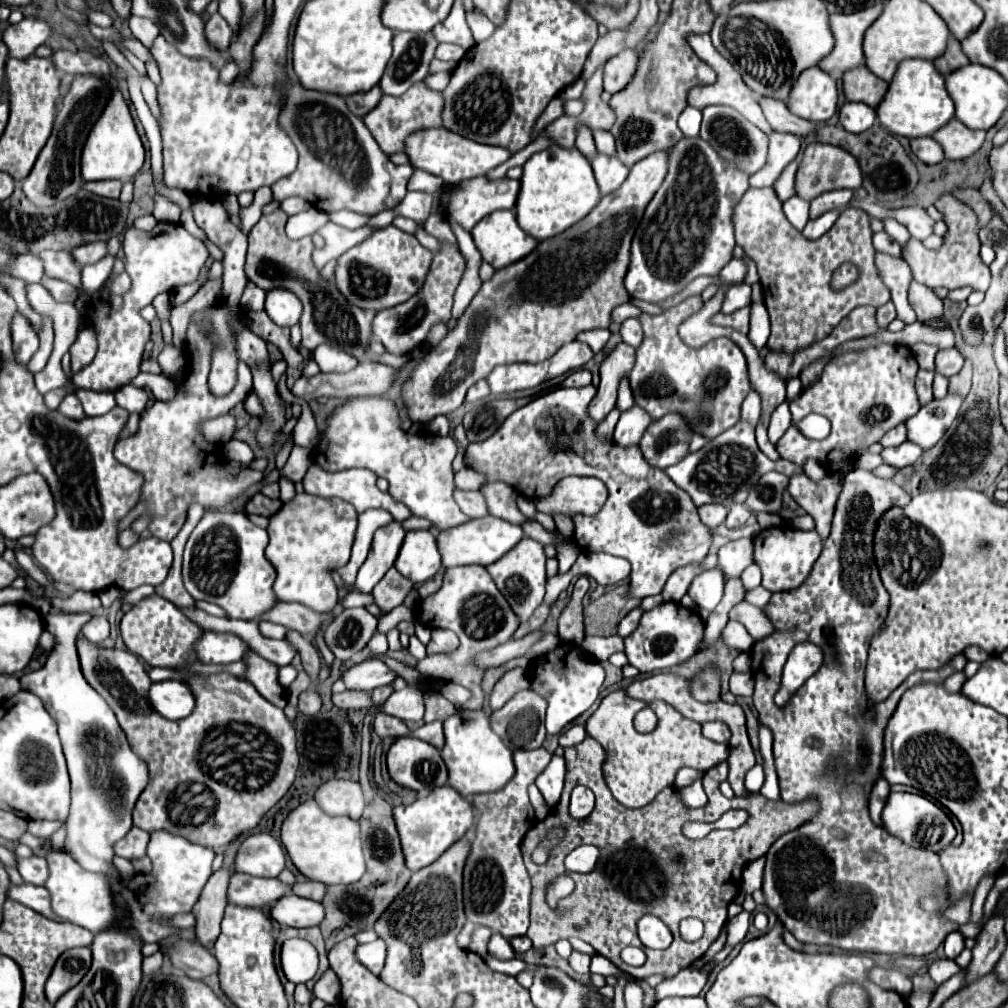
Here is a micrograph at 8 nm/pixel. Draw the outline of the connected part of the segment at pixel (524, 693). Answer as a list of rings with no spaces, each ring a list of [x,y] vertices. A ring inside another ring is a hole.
[[[520,690],[500,710],[492,712],[490,726],[510,750],[534,750],[540,748],[546,738],[544,712],[544,698],[534,690]]]

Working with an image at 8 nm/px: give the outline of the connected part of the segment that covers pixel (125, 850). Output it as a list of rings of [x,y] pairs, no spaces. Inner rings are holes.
[[[132,828],[120,842],[116,842],[114,850],[118,856],[122,858],[128,858],[128,860],[136,860],[136,858],[142,858],[146,856],[146,846],[148,846],[148,840],[150,840],[150,834],[140,830],[140,828]]]

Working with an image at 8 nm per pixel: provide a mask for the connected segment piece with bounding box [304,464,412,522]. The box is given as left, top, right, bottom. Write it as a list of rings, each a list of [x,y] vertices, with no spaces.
[[[312,464],[304,476],[304,490],[308,494],[314,496],[322,496],[322,498],[342,498],[346,502],[350,502],[358,514],[362,514],[368,508],[384,508],[388,510],[398,522],[406,520],[412,516],[412,512],[408,512],[408,506],[404,506],[402,502],[396,502],[388,492],[380,492],[376,486],[376,474],[372,474],[372,470],[342,470],[342,472],[326,472],[322,470],[318,464]]]

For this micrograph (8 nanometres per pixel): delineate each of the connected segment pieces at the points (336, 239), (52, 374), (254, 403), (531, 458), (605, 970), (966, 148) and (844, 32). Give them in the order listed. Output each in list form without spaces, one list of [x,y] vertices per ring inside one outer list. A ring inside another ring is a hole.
[[[328,222],[322,230],[318,230],[318,234],[322,234],[326,244],[324,244],[324,248],[314,250],[314,254],[312,254],[314,266],[318,270],[324,268],[326,262],[338,258],[340,254],[344,254],[352,246],[364,242],[364,238],[368,238],[368,234],[374,234],[374,230],[376,228],[372,228],[372,226],[364,226],[364,228],[358,228],[358,230],[348,230],[348,228],[342,228],[342,226],[336,226],[336,224]]]
[[[52,352],[52,356],[50,356],[46,368],[44,368],[42,372],[34,374],[36,388],[38,388],[40,394],[46,394],[46,392],[50,392],[50,390],[54,390],[54,388],[62,388],[62,386],[68,382],[66,374],[64,374],[62,368],[60,368],[60,358],[62,358],[62,356],[60,356],[58,352]]]
[[[250,390],[248,398],[244,398],[244,410],[256,418],[260,418],[260,414],[264,414],[264,410],[260,410],[260,398],[256,398],[254,390]]]
[[[590,384],[584,388],[556,388],[552,392],[534,398],[526,406],[518,408],[488,440],[468,444],[466,466],[486,476],[486,482],[482,486],[500,480],[530,500],[550,494],[556,482],[562,480],[564,476],[594,476],[602,480],[608,488],[608,500],[596,516],[572,518],[574,540],[582,550],[606,552],[626,558],[632,564],[628,596],[636,596],[636,598],[654,596],[662,592],[668,576],[676,568],[704,560],[710,548],[712,532],[700,522],[698,508],[694,506],[692,498],[682,488],[678,488],[662,470],[652,468],[648,462],[644,462],[638,446],[616,446],[612,438],[596,436],[596,422],[592,422],[588,414],[588,404],[594,398],[594,394],[596,388]],[[672,530],[676,530],[678,536],[662,544],[666,534]]]
[[[594,954],[592,964],[590,964],[590,972],[592,972],[592,974],[602,974],[602,976],[612,976],[612,978],[626,976],[628,980],[636,980],[636,978],[632,978],[630,974],[622,972],[618,966],[614,966],[608,958],[604,958],[604,956],[600,956],[600,954]]]
[[[952,118],[936,134],[932,134],[932,138],[944,148],[944,154],[950,160],[970,158],[982,146],[984,136],[984,130],[970,130],[956,118]]]
[[[880,2],[880,6],[870,6],[868,10],[860,10],[854,14],[830,14],[832,36],[836,38],[836,42],[832,54],[824,56],[818,62],[818,66],[824,72],[832,72],[832,70],[846,72],[860,66],[864,60],[864,52],[862,52],[864,32],[880,16],[882,8],[884,2]]]

